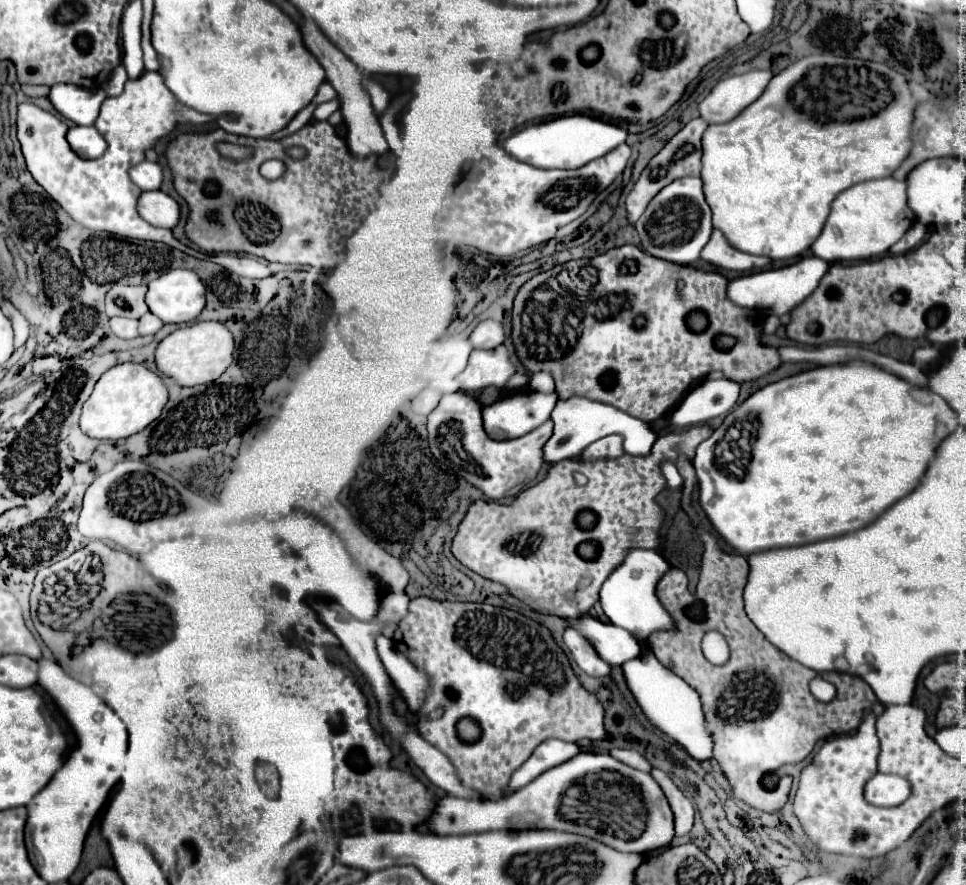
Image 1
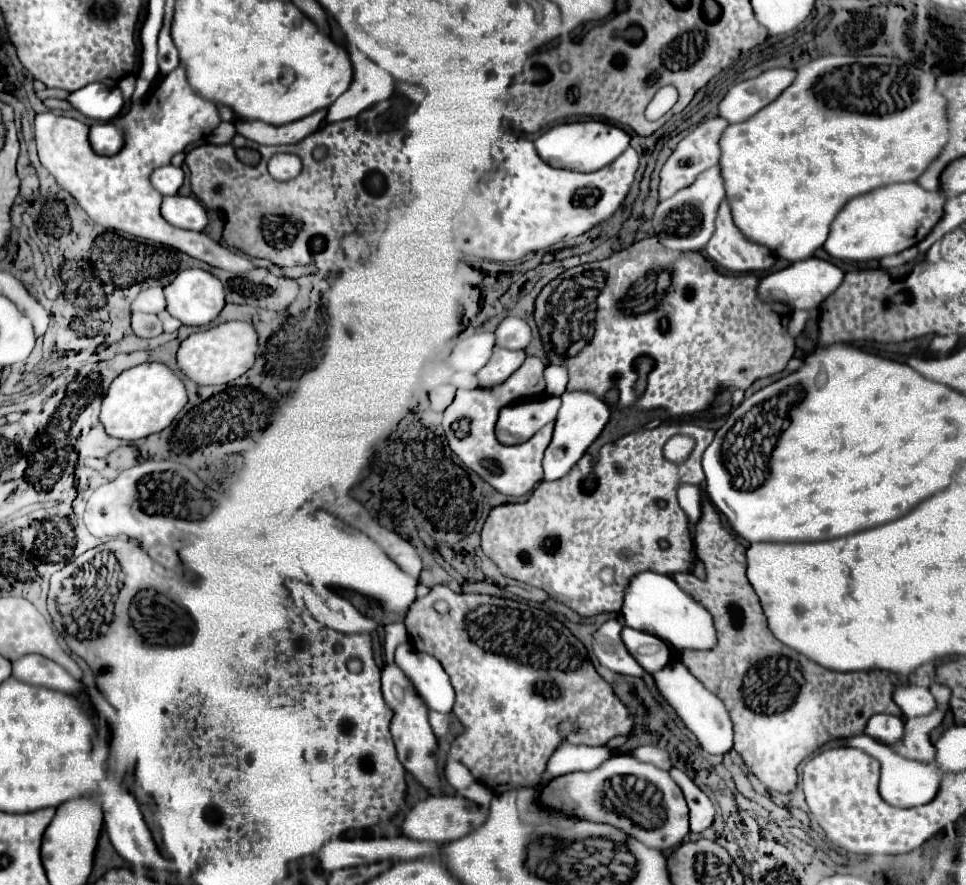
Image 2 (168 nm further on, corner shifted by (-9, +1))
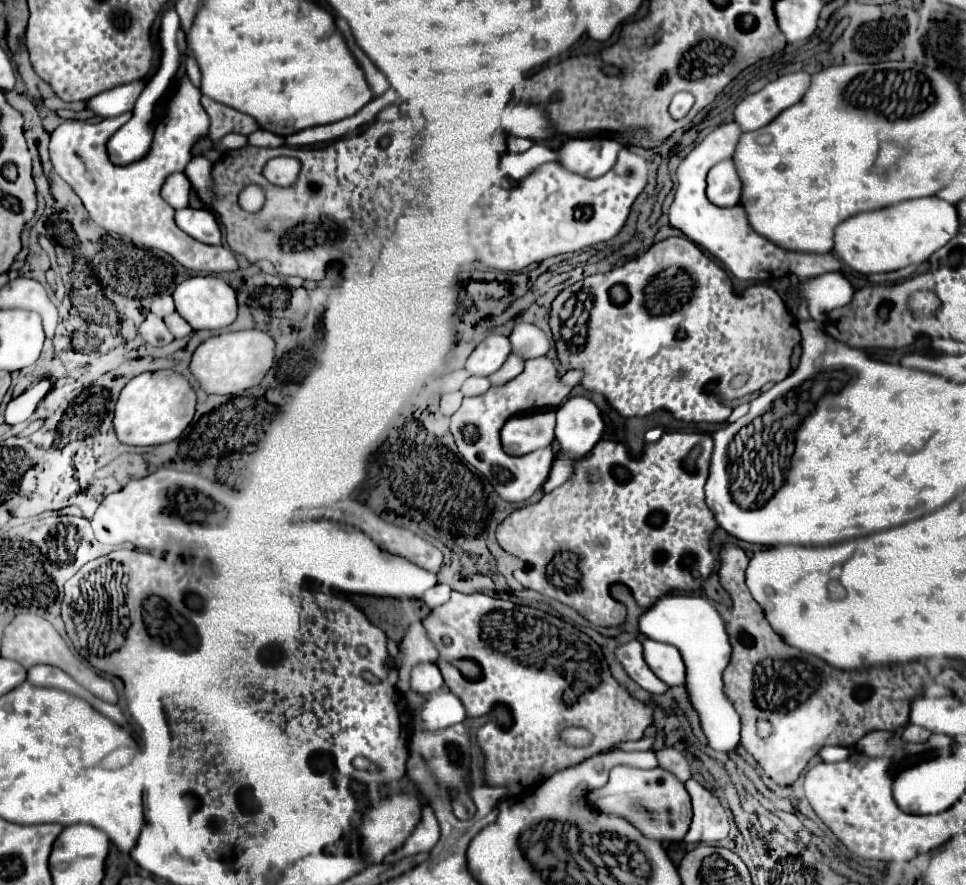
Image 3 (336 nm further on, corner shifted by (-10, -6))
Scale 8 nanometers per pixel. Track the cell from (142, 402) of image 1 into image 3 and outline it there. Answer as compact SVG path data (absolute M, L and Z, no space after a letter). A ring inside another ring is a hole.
M172 369L142 373L134 377L120 393L116 403L114 427L120 443L126 445L162 445L178 439L192 423L196 411L196 391L188 379Z

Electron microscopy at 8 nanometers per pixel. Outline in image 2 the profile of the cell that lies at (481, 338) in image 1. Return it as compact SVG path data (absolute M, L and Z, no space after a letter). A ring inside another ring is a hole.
M515 316L503 318L495 334L497 334L497 346L507 348L507 350L521 350L531 340L531 328L527 326L525 320L515 318Z

